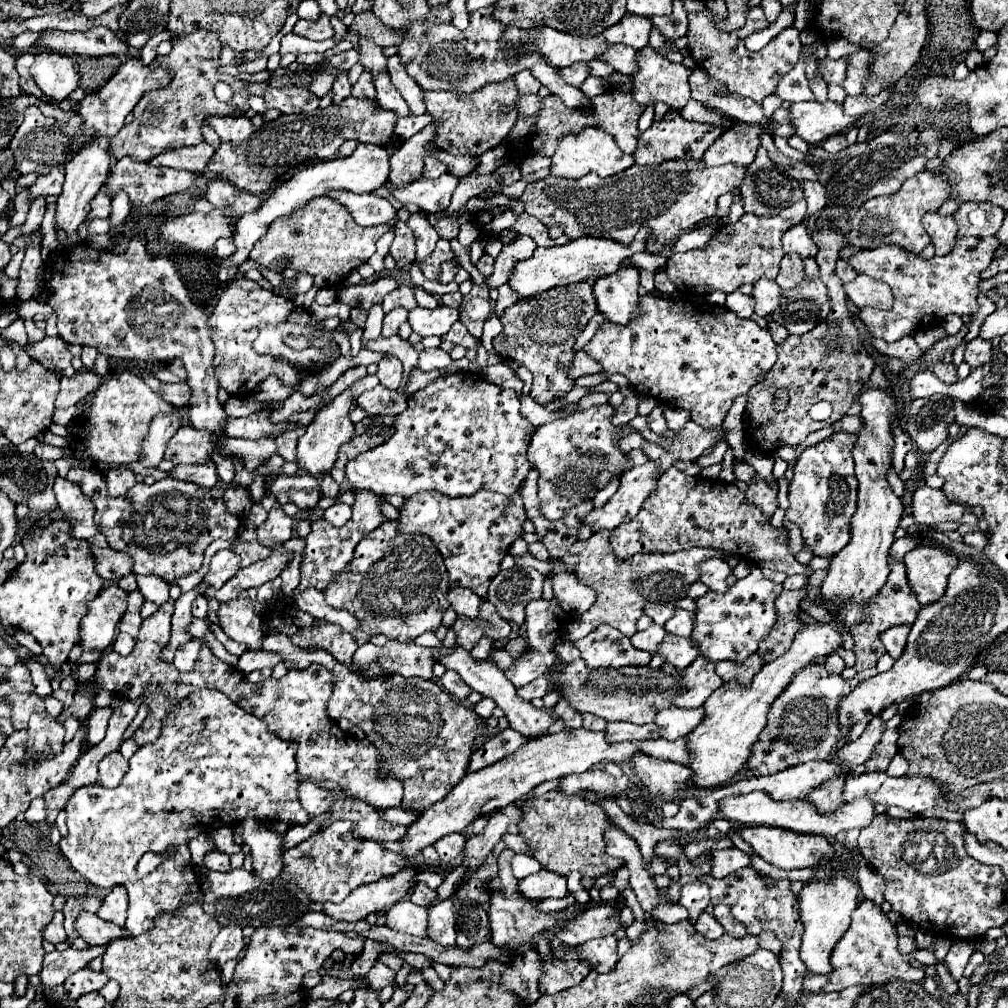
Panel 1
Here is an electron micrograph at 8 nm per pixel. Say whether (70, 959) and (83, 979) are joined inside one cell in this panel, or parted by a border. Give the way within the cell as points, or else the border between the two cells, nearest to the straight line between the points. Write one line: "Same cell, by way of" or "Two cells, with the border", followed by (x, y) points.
Two cells, with the border (65, 985), (65, 981), (70, 975), (73, 975), (75, 972), (81, 969), (88, 968)

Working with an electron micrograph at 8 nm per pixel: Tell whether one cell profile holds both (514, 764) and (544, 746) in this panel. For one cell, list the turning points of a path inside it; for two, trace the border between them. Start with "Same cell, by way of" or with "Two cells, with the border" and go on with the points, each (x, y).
Same cell, by way of (534, 760)

